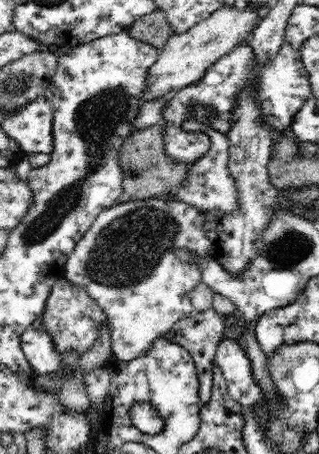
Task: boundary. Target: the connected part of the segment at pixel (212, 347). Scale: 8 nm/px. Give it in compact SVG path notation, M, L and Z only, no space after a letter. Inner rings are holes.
M213 308L206 311L191 312L185 319L180 319L165 337L172 343L177 343L181 347L190 351L191 357L195 362L195 369L198 371L199 378L199 397L203 404L211 400L212 387L214 382L215 355L219 343L223 340L225 331L224 316L219 315Z

